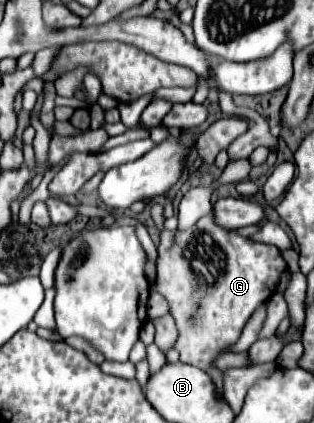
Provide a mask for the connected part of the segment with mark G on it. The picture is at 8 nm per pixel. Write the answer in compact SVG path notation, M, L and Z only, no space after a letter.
M210 214L186 232L168 232L162 228L158 278L152 284L152 292L164 296L168 312L176 320L178 338L174 348L180 360L206 370L214 380L218 396L222 394L222 372L214 368L216 356L236 344L252 312L274 294L284 270L286 262L276 246L252 242L234 230L224 230Z

